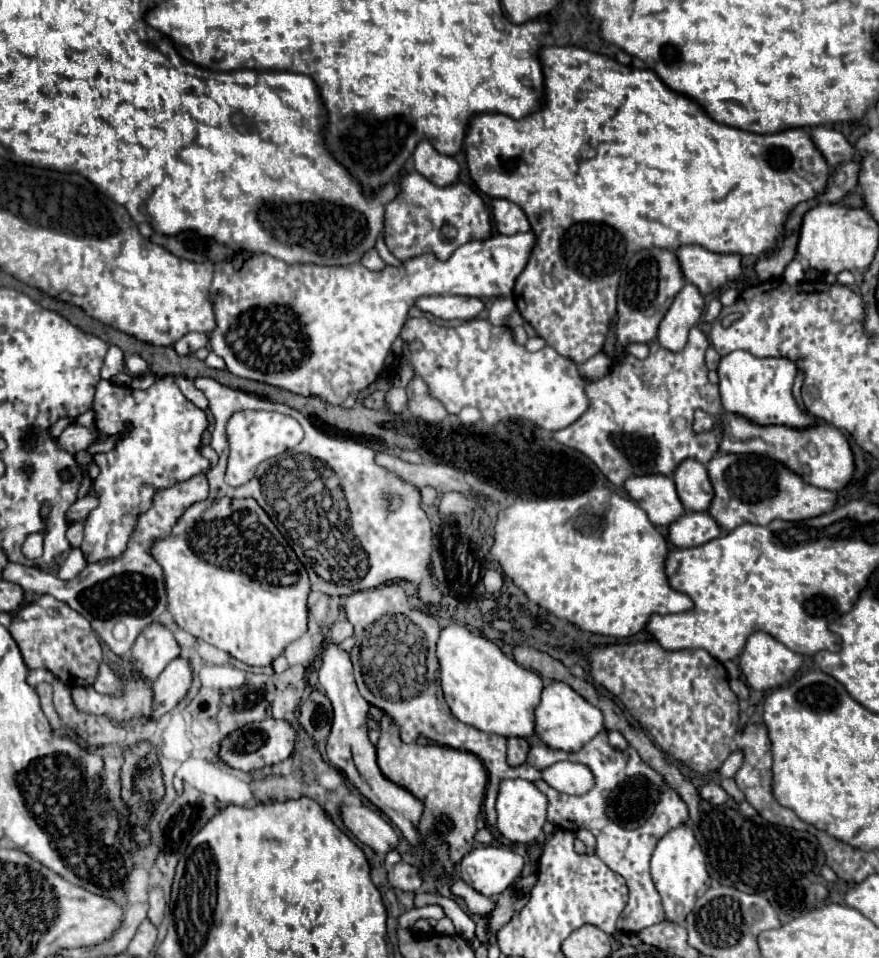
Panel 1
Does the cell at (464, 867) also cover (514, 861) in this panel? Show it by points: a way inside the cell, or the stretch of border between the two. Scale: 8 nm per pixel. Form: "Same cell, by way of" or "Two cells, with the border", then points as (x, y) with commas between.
Same cell, by way of (467, 862), (479, 864)

